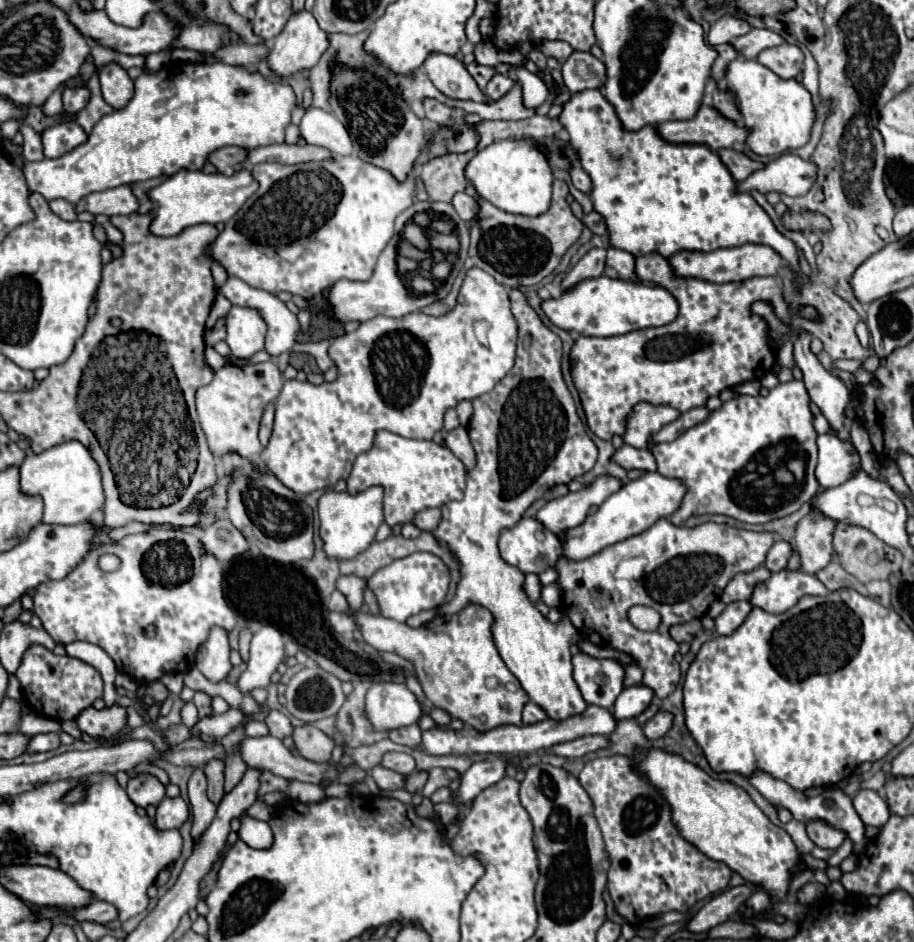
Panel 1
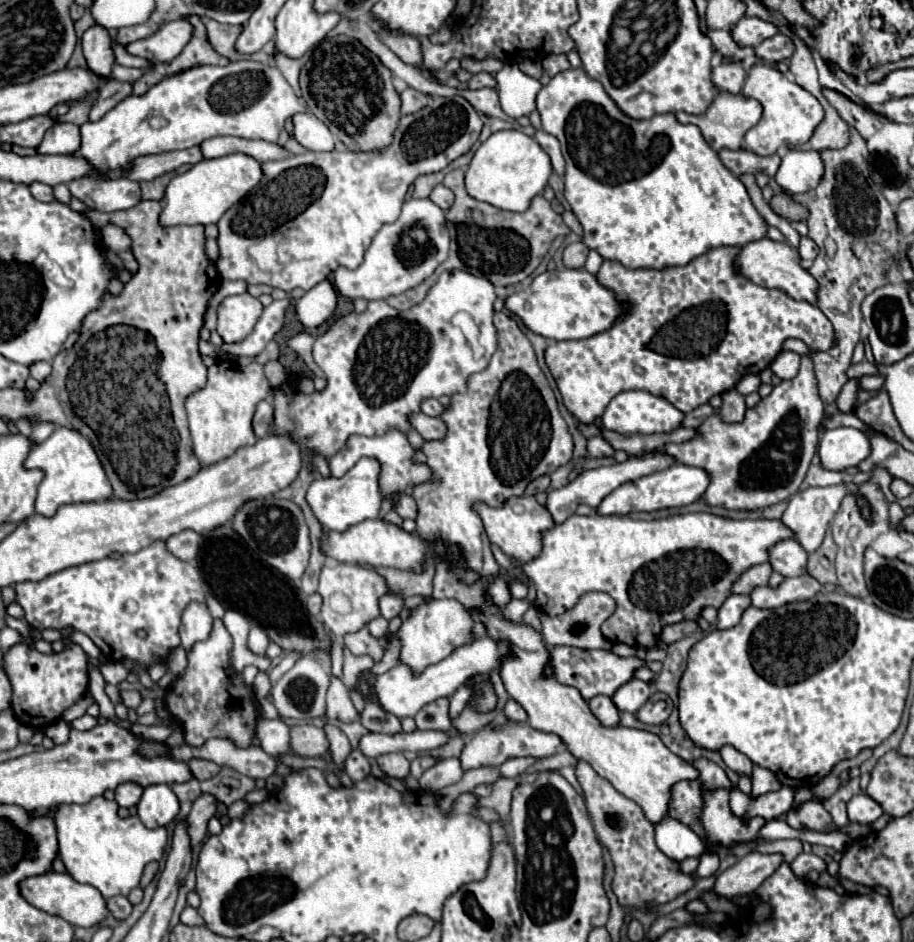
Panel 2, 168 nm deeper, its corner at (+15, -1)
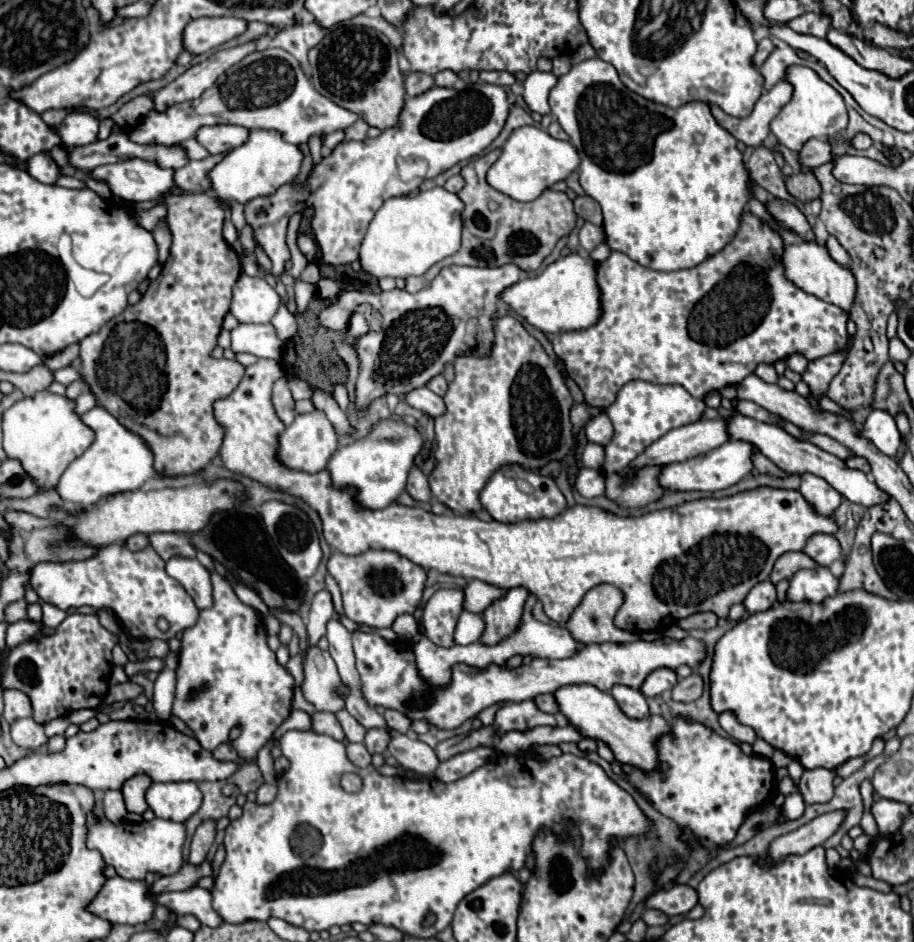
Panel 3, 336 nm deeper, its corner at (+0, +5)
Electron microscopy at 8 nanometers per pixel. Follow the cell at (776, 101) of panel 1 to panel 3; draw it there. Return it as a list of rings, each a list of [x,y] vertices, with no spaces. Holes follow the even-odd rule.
[[[806,66],[788,68],[786,80],[794,86],[794,96],[770,124],[772,134],[778,138],[778,142],[782,146],[786,146],[794,152],[800,152],[802,146],[810,138],[830,138],[830,136],[846,130],[848,108],[844,104],[844,98],[840,96],[838,90],[834,90],[828,82],[824,82],[812,68],[806,68]]]

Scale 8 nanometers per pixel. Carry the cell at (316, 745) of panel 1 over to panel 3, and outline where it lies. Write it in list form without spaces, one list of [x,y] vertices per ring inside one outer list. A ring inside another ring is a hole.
[[[314,712],[312,714],[312,728],[320,734],[332,736],[334,740],[344,740],[344,732],[342,726],[338,722],[338,718],[330,712]]]

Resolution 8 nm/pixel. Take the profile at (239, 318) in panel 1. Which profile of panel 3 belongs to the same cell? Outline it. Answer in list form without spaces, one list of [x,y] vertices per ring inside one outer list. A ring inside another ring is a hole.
[[[240,276],[232,290],[230,312],[238,322],[264,324],[270,322],[278,312],[280,296],[276,290],[260,276]]]

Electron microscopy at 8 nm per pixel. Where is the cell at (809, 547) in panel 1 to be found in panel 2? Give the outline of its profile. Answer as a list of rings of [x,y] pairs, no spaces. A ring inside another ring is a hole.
[[[841,482],[841,484],[835,484],[835,486],[827,486],[827,488],[807,488],[807,490],[801,490],[797,494],[793,494],[793,498],[789,498],[789,506],[787,510],[783,512],[783,518],[781,522],[793,530],[793,538],[801,544],[801,548],[807,552],[807,554],[813,554],[823,538],[825,538],[825,532],[835,516],[835,512],[839,510],[839,504],[841,500],[847,496],[847,494],[853,494],[861,488],[861,484],[855,484],[855,482]]]

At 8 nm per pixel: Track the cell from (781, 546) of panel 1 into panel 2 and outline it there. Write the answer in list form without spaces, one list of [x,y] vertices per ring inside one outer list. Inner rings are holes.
[[[793,538],[777,542],[773,548],[769,548],[769,564],[775,572],[783,576],[801,576],[807,566],[807,554],[797,546]]]

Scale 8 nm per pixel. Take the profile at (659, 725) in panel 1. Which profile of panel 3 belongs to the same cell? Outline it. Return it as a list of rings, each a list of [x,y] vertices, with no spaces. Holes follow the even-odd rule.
[[[692,672],[692,676],[688,678],[682,678],[670,692],[670,696],[674,700],[680,700],[680,702],[692,702],[692,700],[698,700],[702,696],[702,688],[704,688],[704,682],[702,682],[702,676],[696,672]]]

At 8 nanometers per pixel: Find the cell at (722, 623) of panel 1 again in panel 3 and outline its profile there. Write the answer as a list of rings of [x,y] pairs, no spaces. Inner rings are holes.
[[[764,580],[750,590],[750,594],[744,600],[744,606],[750,614],[754,614],[768,610],[774,602],[776,602],[776,586],[770,580]]]

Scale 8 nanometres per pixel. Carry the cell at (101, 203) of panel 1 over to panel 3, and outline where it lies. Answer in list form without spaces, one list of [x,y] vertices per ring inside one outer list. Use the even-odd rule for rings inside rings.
[[[142,158],[98,166],[92,170],[92,176],[106,182],[116,196],[130,202],[160,198],[174,186],[172,168],[160,168],[154,160]]]

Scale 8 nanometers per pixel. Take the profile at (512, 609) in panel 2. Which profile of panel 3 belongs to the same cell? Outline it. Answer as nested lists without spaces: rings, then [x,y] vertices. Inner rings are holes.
[[[462,612],[454,630],[454,644],[468,646],[480,638],[480,632],[484,632],[482,616],[472,612]]]

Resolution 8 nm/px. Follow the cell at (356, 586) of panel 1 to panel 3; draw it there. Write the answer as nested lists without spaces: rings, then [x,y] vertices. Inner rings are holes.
[[[366,550],[356,556],[334,552],[326,566],[340,586],[344,614],[356,624],[366,624],[370,628],[392,628],[400,614],[414,614],[422,604],[426,570],[396,552]]]

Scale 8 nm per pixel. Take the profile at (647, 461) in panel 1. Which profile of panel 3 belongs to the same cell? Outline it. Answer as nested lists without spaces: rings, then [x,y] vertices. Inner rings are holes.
[[[602,412],[594,418],[590,418],[584,426],[584,432],[586,432],[586,438],[588,442],[594,442],[594,444],[608,444],[608,440],[612,440],[612,422],[608,420],[608,416]]]

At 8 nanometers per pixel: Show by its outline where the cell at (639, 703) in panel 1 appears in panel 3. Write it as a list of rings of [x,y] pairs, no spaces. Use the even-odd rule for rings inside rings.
[[[658,668],[656,672],[652,672],[652,674],[644,680],[640,692],[642,692],[644,696],[648,696],[648,698],[650,698],[650,696],[660,696],[660,694],[672,690],[676,682],[678,682],[678,676],[676,676],[674,670],[670,670],[670,668]]]

